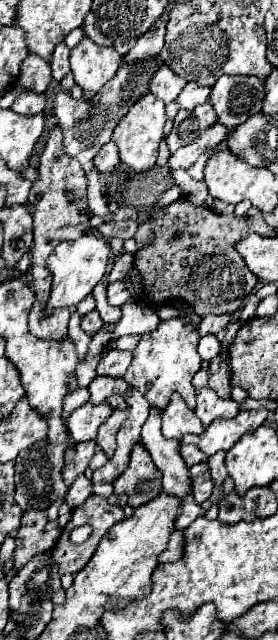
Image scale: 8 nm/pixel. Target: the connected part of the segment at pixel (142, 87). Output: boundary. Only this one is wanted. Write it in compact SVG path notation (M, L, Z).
M158 59L152 61L142 61L136 63L134 67L126 67L122 65L118 69L118 73L90 99L90 101L74 101L70 97L70 93L60 91L56 95L56 103L54 103L54 111L58 117L58 125L62 129L62 149L70 151L74 159L80 161L80 165L84 167L86 179L88 179L88 209L92 209L92 215L102 217L106 222L113 222L124 219L137 220L137 211L131 206L121 206L116 212L112 213L108 208L108 203L104 201L102 193L100 193L100 181L98 181L98 171L92 165L92 157L94 153L110 141L112 131L116 127L116 119L120 119L120 115L124 115L124 103L132 103L132 99L148 93L148 75L152 75L152 71L156 71L156 67L160 65Z

